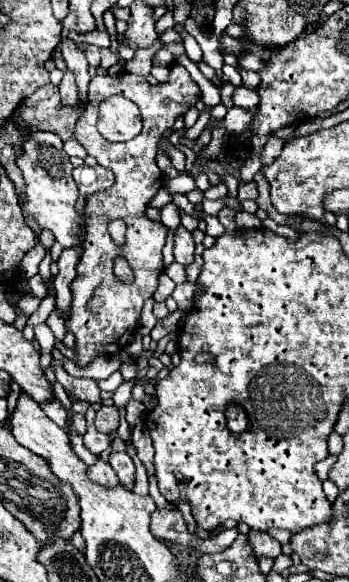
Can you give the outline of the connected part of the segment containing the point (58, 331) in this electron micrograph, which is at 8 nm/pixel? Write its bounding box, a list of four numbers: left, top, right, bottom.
[46,308,67,342]

